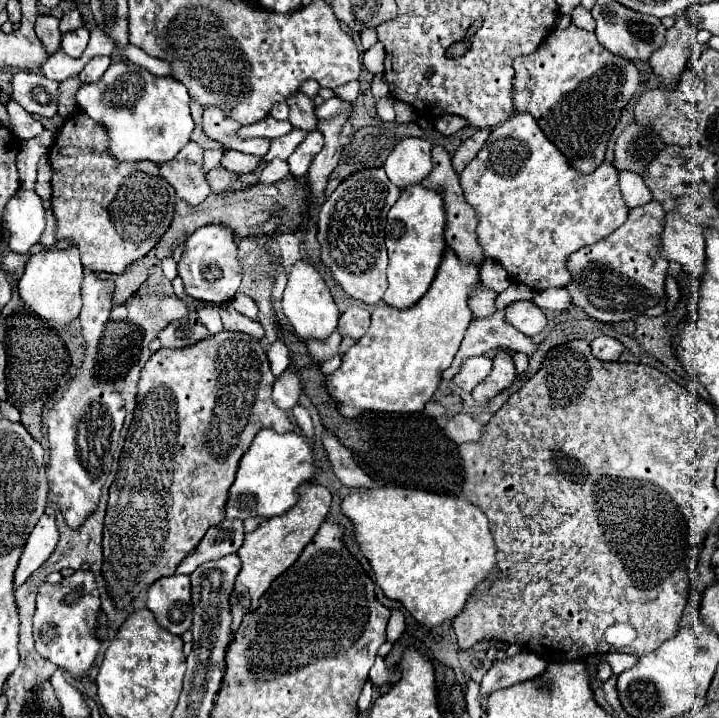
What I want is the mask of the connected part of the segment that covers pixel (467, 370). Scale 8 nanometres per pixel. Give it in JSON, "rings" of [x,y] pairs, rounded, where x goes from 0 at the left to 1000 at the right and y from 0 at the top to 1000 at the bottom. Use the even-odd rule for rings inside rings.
{"rings":[[[655,496],[641,504],[641,515],[630,524],[630,535],[644,540],[647,546],[655,546],[666,529],[672,529],[683,518],[683,501],[677,496]]]}

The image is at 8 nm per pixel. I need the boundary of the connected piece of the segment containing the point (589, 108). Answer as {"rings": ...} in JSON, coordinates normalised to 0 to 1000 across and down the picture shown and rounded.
{"rings":[[[794,33],[786,42],[769,42],[755,61],[733,78],[713,84],[713,139],[722,156],[736,156],[758,189],[783,212],[794,234],[808,242],[822,242],[841,220],[841,206],[855,173],[864,164],[864,153],[872,148],[889,120],[889,97],[883,89],[861,75],[847,72],[828,56],[828,47]]]}

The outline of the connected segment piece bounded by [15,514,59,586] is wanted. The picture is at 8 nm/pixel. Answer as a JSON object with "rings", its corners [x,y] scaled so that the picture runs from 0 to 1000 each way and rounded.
{"rings":[[[60,716],[51,733],[43,738],[40,752],[32,763],[26,791],[21,797],[21,816],[29,816],[79,763],[82,758],[82,733],[76,716]]]}

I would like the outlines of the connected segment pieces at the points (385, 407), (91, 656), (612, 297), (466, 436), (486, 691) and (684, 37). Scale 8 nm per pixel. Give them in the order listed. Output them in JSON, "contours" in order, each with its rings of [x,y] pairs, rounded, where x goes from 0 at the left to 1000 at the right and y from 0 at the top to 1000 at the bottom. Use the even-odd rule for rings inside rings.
{"contours":[[[[622,343],[599,401],[580,423],[563,432],[544,426],[519,429],[516,454],[508,468],[483,490],[474,513],[455,524],[455,543],[466,552],[471,571],[483,582],[513,571],[580,574],[594,563],[611,538],[613,518],[627,510],[658,443],[652,415],[669,393],[666,379],[666,365],[644,365]]],[[[107,794],[82,813],[57,813],[51,830],[51,850],[46,858],[46,886],[51,908],[93,933],[102,944],[118,944],[132,928],[143,894],[135,889],[135,855],[140,852],[140,833],[127,794]]],[[[905,279],[875,292],[866,318],[830,340],[800,351],[789,362],[794,393],[786,398],[797,423],[816,440],[844,451],[880,446],[908,429],[925,412],[925,382],[930,370],[930,365],[917,357],[921,322],[922,290],[917,281]]],[[[633,577],[619,596],[619,607],[622,613],[641,618],[641,616],[655,616],[655,613],[666,613],[669,607],[669,591],[663,585],[658,585],[652,577]]],[[[741,908],[736,911],[719,911],[716,916],[700,916],[683,928],[683,933],[672,942],[669,958],[666,958],[666,978],[686,967],[694,958],[708,958],[719,950],[744,944],[761,930],[761,922]]],[[[950,17],[939,25],[939,36],[928,42],[922,64],[905,75],[905,95],[922,109],[922,120],[939,120],[947,97],[955,92],[955,84],[961,78],[967,47],[969,39],[964,28]]]]}

